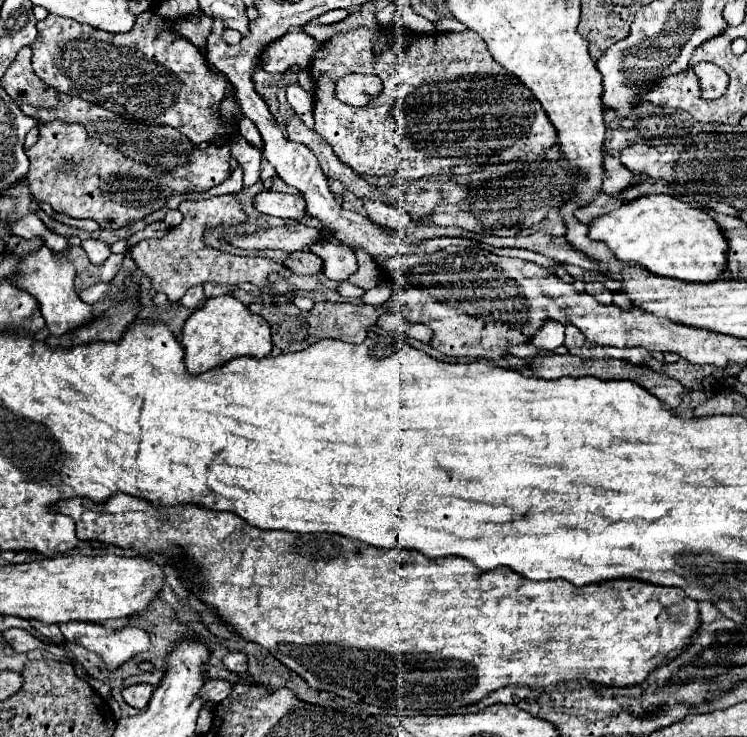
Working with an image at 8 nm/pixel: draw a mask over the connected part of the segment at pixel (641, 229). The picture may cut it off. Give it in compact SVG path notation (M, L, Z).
M662 193L638 197L634 201L624 203L620 209L598 217L590 223L590 239L604 241L620 261L636 263L656 275L690 283L714 283L720 279L720 273L724 273L728 265L728 239L724 237L720 225L716 225L716 221L706 211L694 209L688 203L682 203L680 199Z

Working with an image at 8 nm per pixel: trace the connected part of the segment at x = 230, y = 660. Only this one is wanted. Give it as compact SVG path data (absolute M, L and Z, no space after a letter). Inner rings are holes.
M228 651L222 661L230 671L236 671L236 673L242 673L248 669L248 655L240 651Z

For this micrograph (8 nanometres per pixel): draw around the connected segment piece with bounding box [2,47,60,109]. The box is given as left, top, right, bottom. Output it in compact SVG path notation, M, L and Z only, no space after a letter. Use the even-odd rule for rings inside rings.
M30 47L20 49L10 69L2 77L2 87L8 91L8 95L14 101L18 101L18 105L28 103L28 105L38 105L42 109L52 109L52 105L56 105L60 97L60 91L52 89L48 83L36 77L30 59L32 59Z

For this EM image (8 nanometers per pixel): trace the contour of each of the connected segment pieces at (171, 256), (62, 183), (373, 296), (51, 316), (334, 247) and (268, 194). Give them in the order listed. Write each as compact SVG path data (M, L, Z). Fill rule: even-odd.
M216 195L200 201L182 201L180 213L184 215L182 223L172 227L164 237L160 239L146 239L136 243L128 255L138 263L140 271L150 277L152 287L156 291L162 291L168 295L170 301L180 301L188 287L192 285L204 285L204 283L216 283L216 285L242 285L242 283L254 283L264 285L270 273L286 273L288 269L284 263L276 263L268 257L240 257L232 253L218 251L210 245L206 245L204 237L208 229L216 227L232 227L238 223L246 223L248 217L242 211L242 203L238 195Z
M52 121L40 127L38 143L26 151L30 159L28 185L34 199L50 203L56 213L78 219L94 219L102 229L118 229L164 207L168 191L206 191L226 181L232 173L230 143L227 140L225 137L212 141L206 151L194 149L188 165L162 171L124 157L112 145L104 145L102 141L90 137L82 125ZM64 161L72 161L76 169L72 173L64 173L60 169Z
M382 283L382 285L378 285L378 287L370 289L370 291L366 291L360 299L362 299L362 303L382 305L382 303L386 303L386 301L392 297L392 293L394 293L394 289L392 289L392 287L386 287L386 285Z
M42 245L40 251L20 259L20 267L14 273L16 285L26 289L38 299L40 311L42 315L46 315L44 319L46 319L46 327L50 335L64 335L72 329L78 329L80 325L88 325L88 321L92 321L94 317L94 307L80 301L80 297L74 291L74 275L76 271L72 263L64 257L54 257L46 245Z
M318 243L312 245L310 251L314 251L324 261L324 275L334 281L346 281L350 275L358 271L358 261L354 251L348 245L342 243Z
M262 191L256 199L254 205L258 211L282 219L294 219L300 221L308 213L304 211L304 197L300 193L276 193L276 191Z

